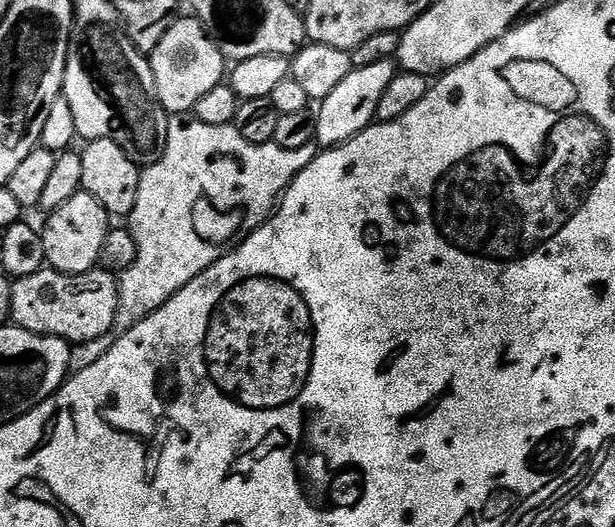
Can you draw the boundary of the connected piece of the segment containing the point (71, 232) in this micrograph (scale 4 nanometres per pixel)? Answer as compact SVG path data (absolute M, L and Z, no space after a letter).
M77 191L60 209L45 216L46 227L41 228L46 262L61 275L79 275L99 266L100 249L104 249L104 237L110 232L112 217L87 191Z

